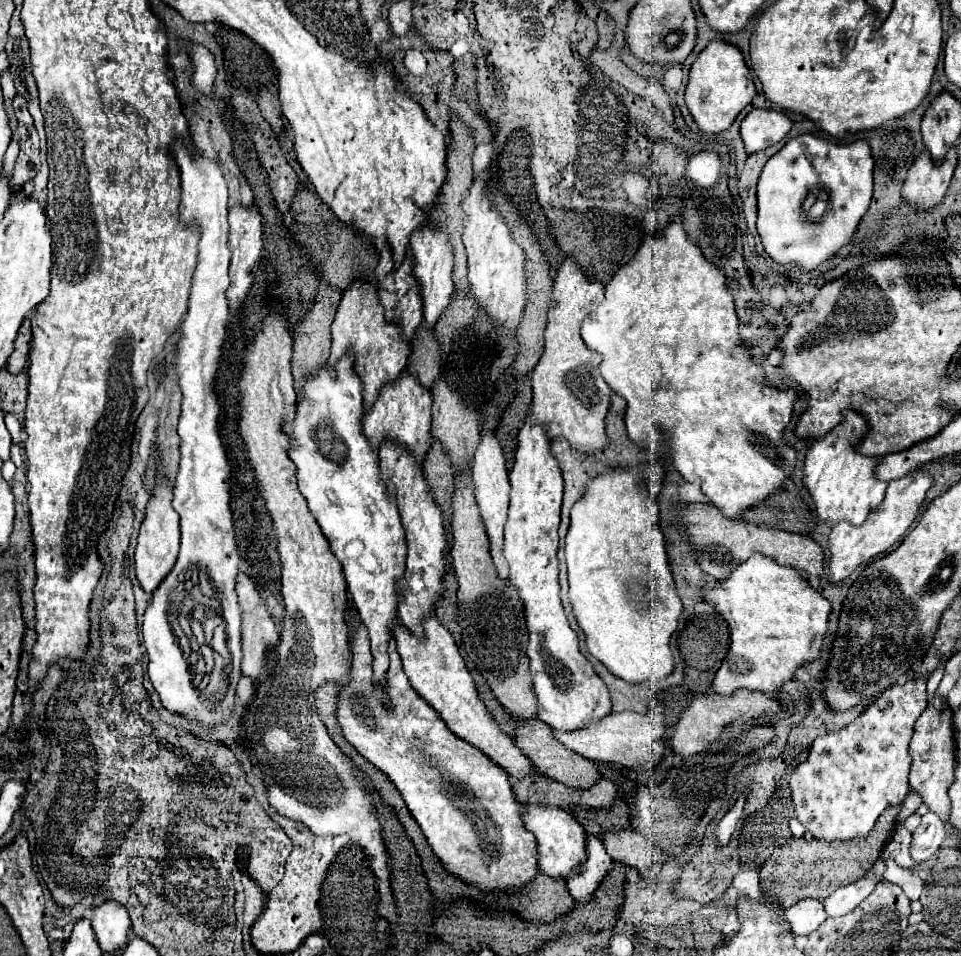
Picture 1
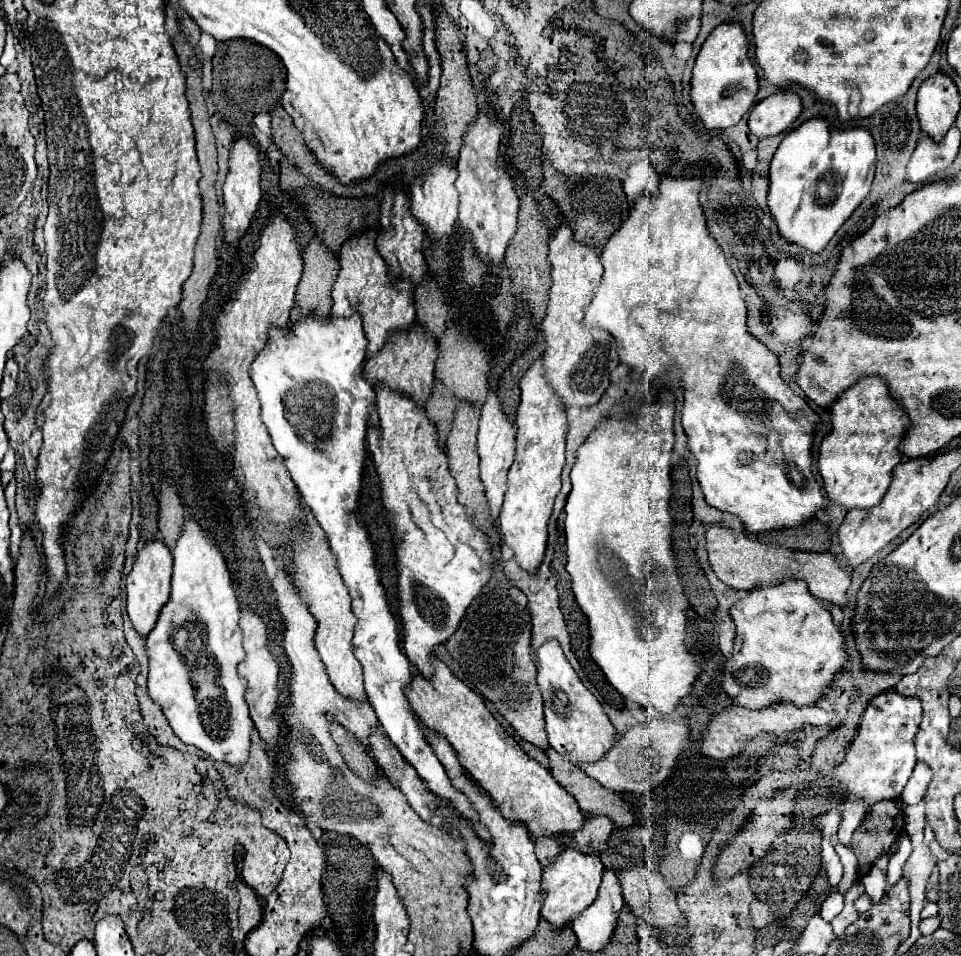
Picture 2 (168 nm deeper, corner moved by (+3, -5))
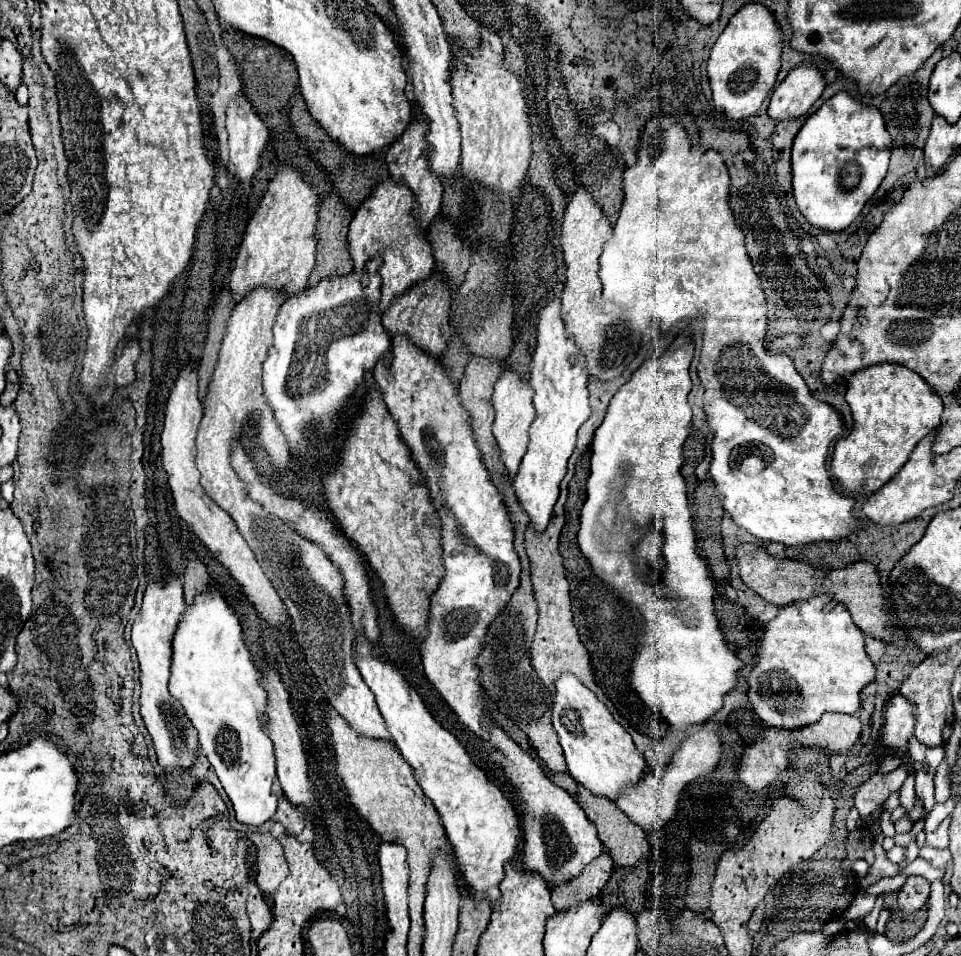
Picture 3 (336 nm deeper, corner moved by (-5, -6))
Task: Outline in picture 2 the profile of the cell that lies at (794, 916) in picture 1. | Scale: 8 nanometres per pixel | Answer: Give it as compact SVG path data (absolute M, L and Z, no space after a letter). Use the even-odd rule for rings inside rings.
M831 893L823 903L821 903L821 909L819 909L819 917L825 919L827 923L833 921L843 909L843 895L841 893Z

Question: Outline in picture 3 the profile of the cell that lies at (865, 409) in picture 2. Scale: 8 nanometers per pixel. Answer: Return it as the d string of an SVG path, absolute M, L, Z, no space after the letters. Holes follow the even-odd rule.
M873 364L863 370L853 372L849 378L845 400L849 402L853 410L855 424L853 424L851 434L835 444L831 472L845 490L863 492L869 496L877 488L887 484L901 470L901 466L909 460L917 442L939 426L941 412L943 412L943 400L927 380L921 380L917 372L901 364Z

